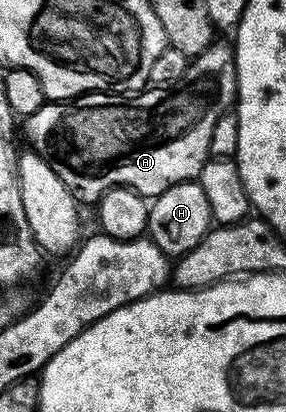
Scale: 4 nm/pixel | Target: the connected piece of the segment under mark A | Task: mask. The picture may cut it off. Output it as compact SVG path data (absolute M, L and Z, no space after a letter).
M220 42L210 44L206 52L190 59L188 75L201 77L194 84L186 83L180 90L166 95L169 97L159 101L153 109L132 108L129 104L89 104L86 108L73 109L65 102L47 102L24 121L28 147L44 156L51 170L81 202L100 201L112 188L132 188L140 196L152 198L176 184L196 181L205 161L210 159L209 147L215 122L234 107L237 98L234 49Z

